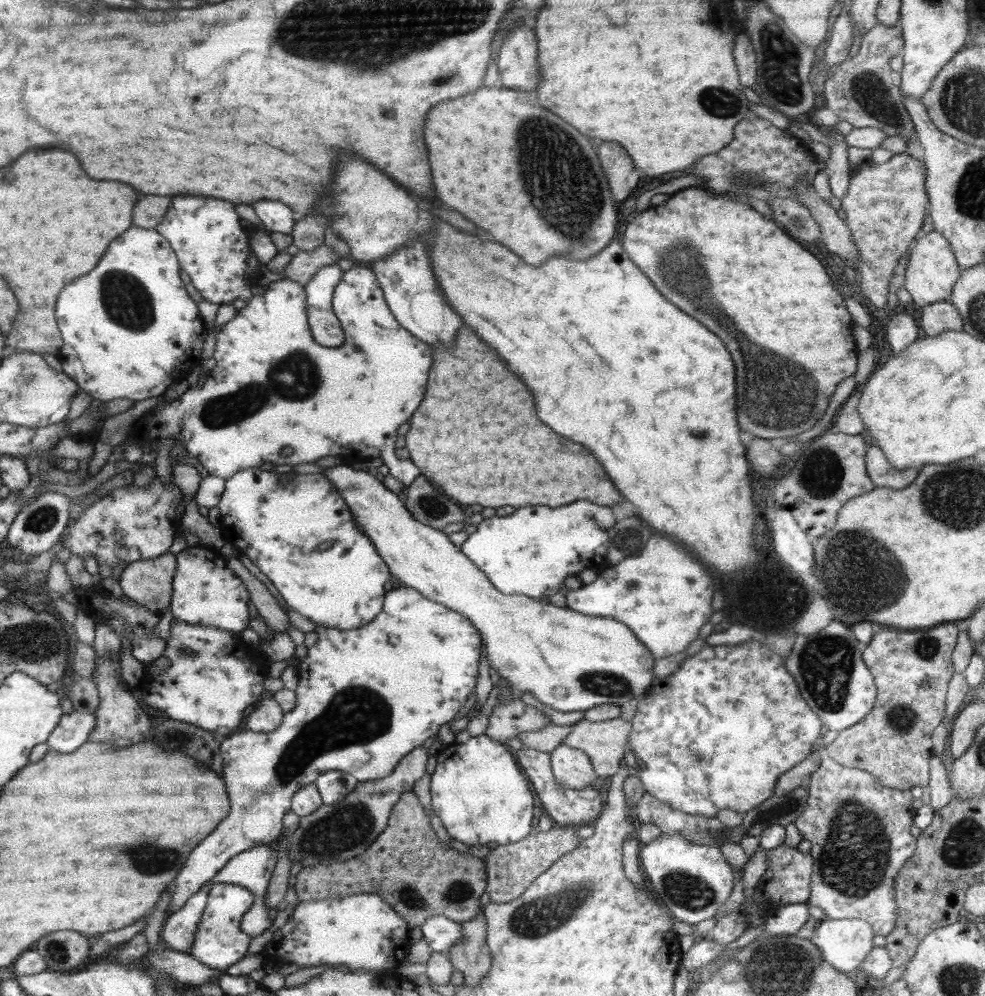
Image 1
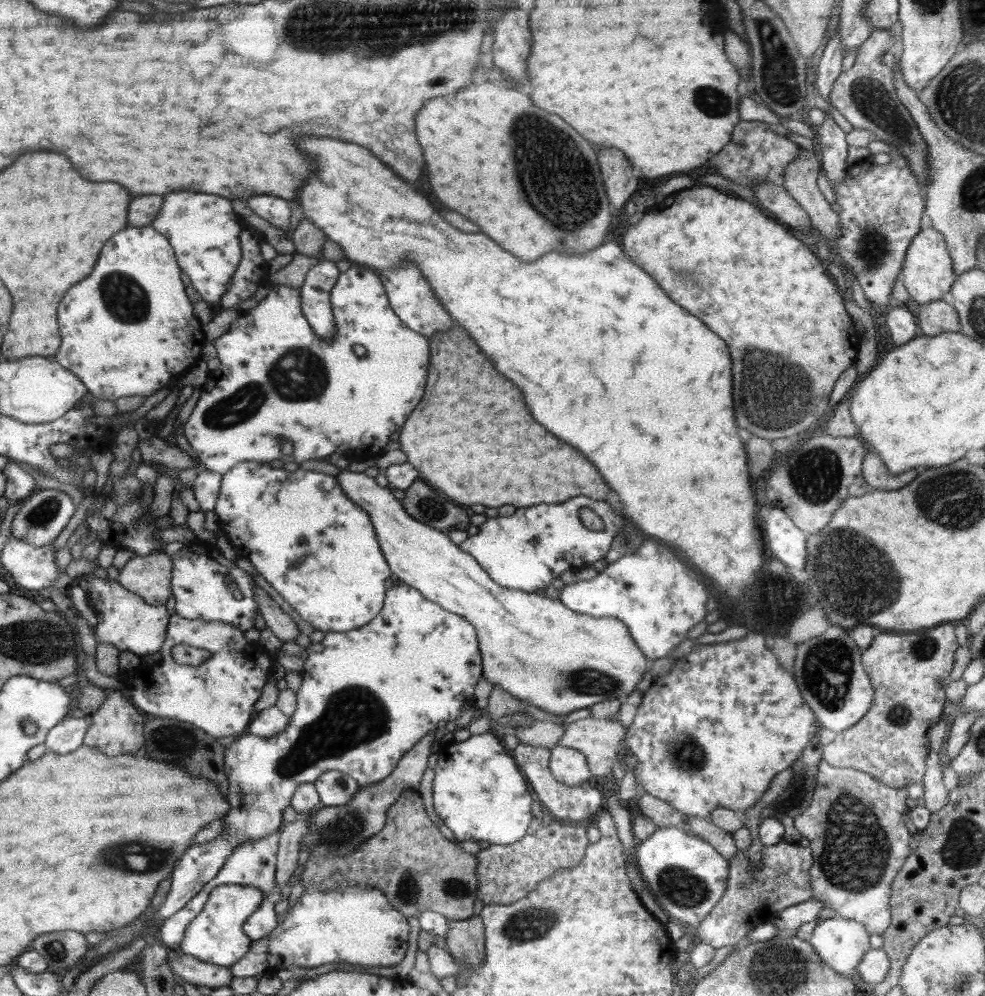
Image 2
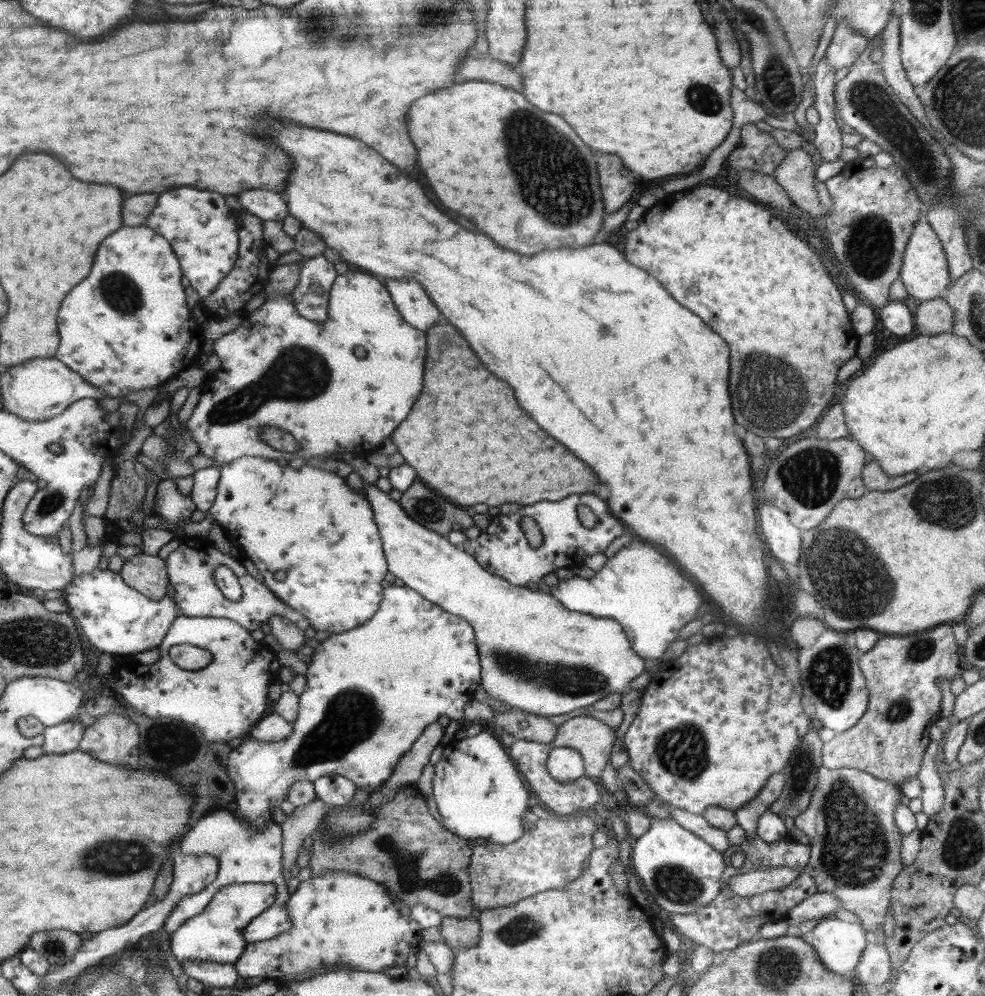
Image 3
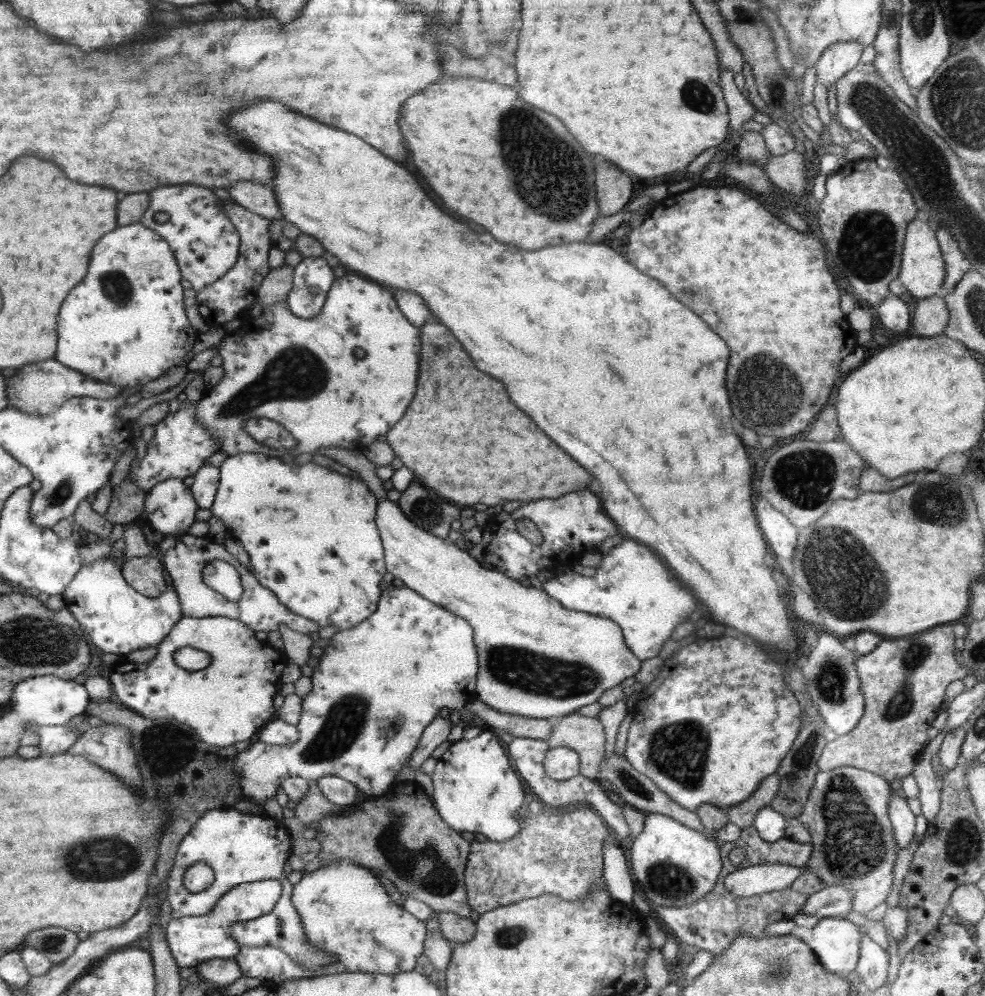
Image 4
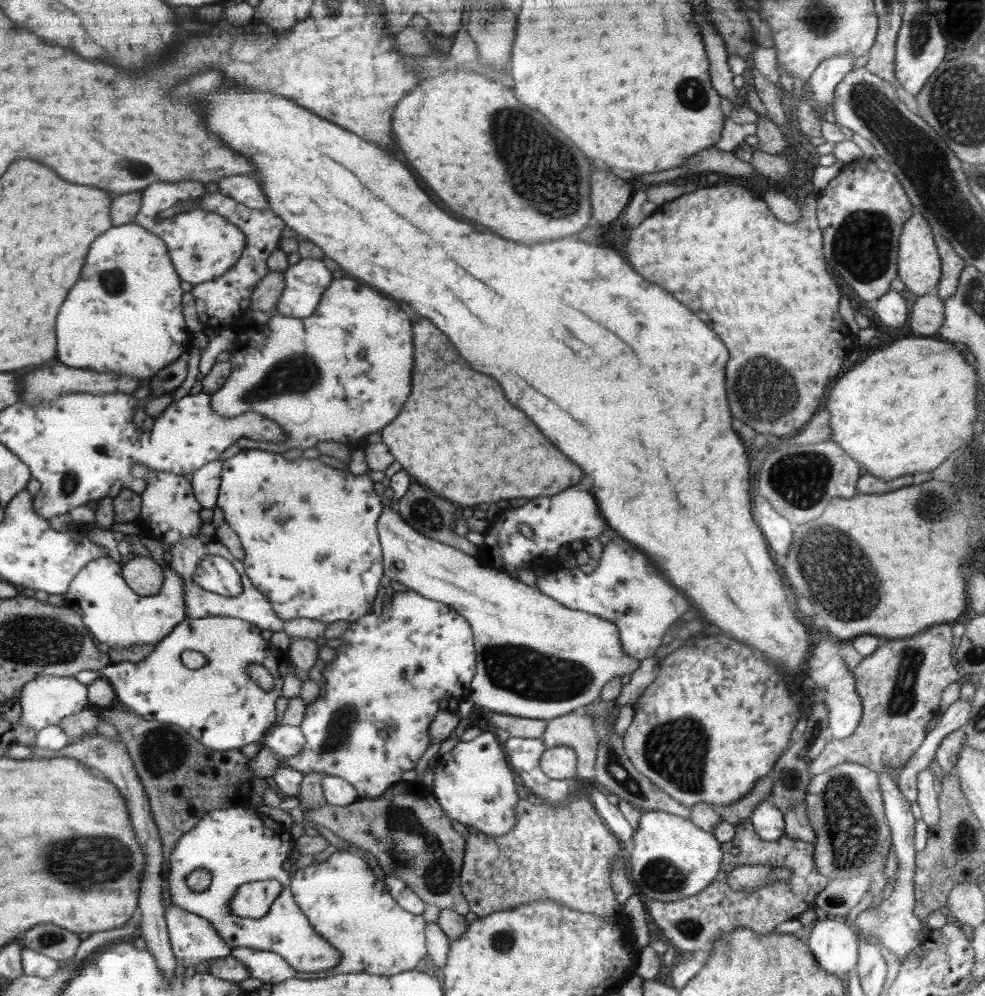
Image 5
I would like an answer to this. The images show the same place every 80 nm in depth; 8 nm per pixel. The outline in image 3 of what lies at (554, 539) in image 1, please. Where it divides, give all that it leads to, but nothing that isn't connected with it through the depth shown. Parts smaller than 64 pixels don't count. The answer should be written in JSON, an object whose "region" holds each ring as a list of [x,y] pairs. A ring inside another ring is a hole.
{"region":[[[570,494],[560,502],[536,502],[534,506],[524,506],[516,514],[498,514],[490,520],[488,528],[481,530],[476,539],[467,539],[459,545],[468,554],[474,555],[484,570],[507,580],[514,586],[536,587],[542,578],[558,568],[573,568],[584,564],[584,560],[593,554],[603,553],[608,545],[622,534],[624,524],[614,518],[604,500],[594,494]],[[578,504],[588,506],[596,516],[598,523],[592,529],[585,528],[578,519]],[[522,516],[536,520],[543,534],[543,543],[538,548],[530,547],[524,531],[520,528]]]}

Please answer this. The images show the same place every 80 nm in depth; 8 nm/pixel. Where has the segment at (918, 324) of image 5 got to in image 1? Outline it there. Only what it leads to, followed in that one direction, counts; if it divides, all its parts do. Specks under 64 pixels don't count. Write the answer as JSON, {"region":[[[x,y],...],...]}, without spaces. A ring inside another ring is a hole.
{"region":[[[946,300],[924,306],[919,325],[923,336],[934,337],[944,331],[962,331],[963,318],[958,309]]]}

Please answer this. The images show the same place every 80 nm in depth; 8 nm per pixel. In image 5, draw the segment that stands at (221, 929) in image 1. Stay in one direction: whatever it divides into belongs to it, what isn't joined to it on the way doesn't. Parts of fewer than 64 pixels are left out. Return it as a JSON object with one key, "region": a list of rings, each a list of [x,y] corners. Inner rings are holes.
{"region":[[[274,880],[250,882],[238,886],[233,897],[229,900],[231,912],[240,918],[260,918],[278,898],[282,885]],[[170,903],[165,911],[171,950],[178,964],[197,967],[204,960],[224,958],[230,948],[218,938],[217,930],[204,917]]]}

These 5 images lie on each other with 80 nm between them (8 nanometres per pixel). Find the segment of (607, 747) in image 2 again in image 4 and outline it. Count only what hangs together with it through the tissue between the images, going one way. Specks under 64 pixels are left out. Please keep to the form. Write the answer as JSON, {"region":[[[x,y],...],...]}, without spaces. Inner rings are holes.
{"region":[[[572,713],[554,720],[549,748],[567,746],[579,756],[579,772],[598,781],[604,758],[604,727],[596,717]]]}

